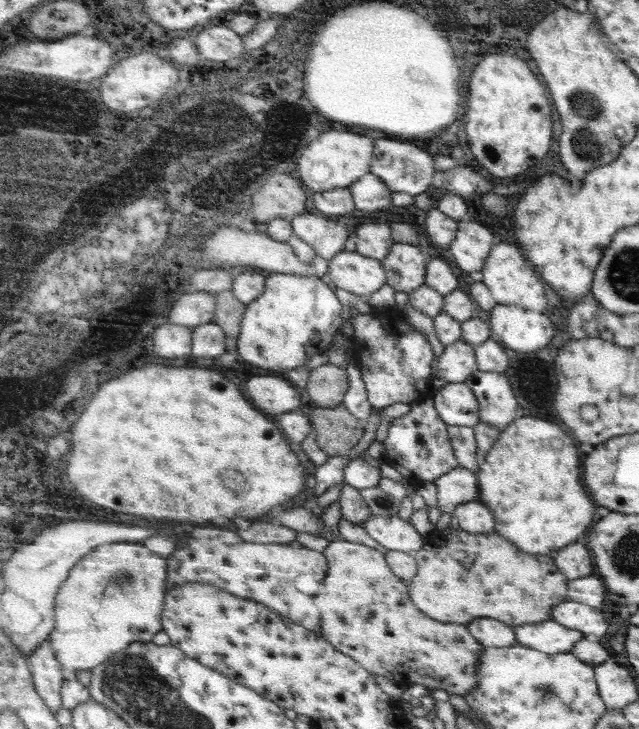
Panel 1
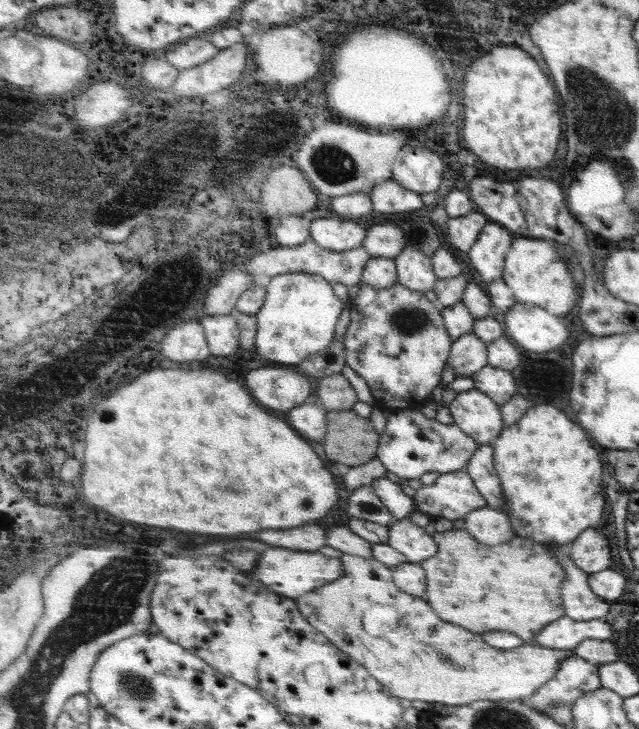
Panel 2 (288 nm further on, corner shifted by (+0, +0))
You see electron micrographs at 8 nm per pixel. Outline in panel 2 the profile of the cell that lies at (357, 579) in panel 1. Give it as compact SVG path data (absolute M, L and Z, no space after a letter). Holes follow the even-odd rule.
M341 554L341 562L345 566L343 578L335 580L331 586L323 586L315 590L307 598L299 600L299 608L303 616L335 646L351 654L359 664L367 666L371 674L383 682L397 698L407 700L423 700L427 704L443 704L443 706L465 706L471 702L515 702L519 698L527 698L539 690L545 682L553 678L559 662L571 652L547 650L535 644L523 644L515 650L497 650L489 646L481 634L455 626L451 622L441 620L433 608L421 600L401 590L395 582L395 572L379 562L377 558L363 558L357 554Z

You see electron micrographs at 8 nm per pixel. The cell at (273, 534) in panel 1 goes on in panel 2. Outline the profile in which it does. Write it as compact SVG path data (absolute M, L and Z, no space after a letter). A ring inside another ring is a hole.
M317 524L299 526L299 530L265 530L259 534L251 534L255 540L263 540L273 546L299 550L299 552L317 552L321 546L327 546L327 530Z

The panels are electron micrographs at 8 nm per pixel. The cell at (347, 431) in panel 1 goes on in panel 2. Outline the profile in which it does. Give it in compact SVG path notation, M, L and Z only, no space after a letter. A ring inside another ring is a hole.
M343 410L343 412L327 412L327 424L329 424L329 434L323 440L323 454L331 464L341 464L343 468L353 468L353 466L363 466L379 456L379 444L381 444L381 434L375 432L371 426L369 418L363 418L355 410Z

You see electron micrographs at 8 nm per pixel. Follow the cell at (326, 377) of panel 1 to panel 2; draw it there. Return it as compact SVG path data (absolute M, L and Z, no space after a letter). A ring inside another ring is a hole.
M341 374L321 378L317 384L317 402L323 402L323 406L329 412L343 412L353 410L357 404L355 388L349 384L349 380Z

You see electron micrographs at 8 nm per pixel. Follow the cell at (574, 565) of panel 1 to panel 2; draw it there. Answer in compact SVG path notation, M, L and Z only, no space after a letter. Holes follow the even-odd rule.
M593 528L583 530L569 548L571 562L585 574L595 574L609 568L609 544Z

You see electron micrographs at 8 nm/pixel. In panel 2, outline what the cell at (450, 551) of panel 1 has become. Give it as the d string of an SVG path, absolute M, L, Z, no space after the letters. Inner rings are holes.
M453 528L447 532L435 532L431 538L437 542L439 552L421 562L427 580L425 602L433 608L433 612L441 620L471 630L475 634L487 630L505 630L517 634L521 640L525 640L525 644L533 644L535 634L543 626L565 616L559 590L563 588L567 574L559 564L557 556L549 550L549 546L519 536L513 536L503 544L487 546L475 540L471 534L467 534L467 530L453 530Z

